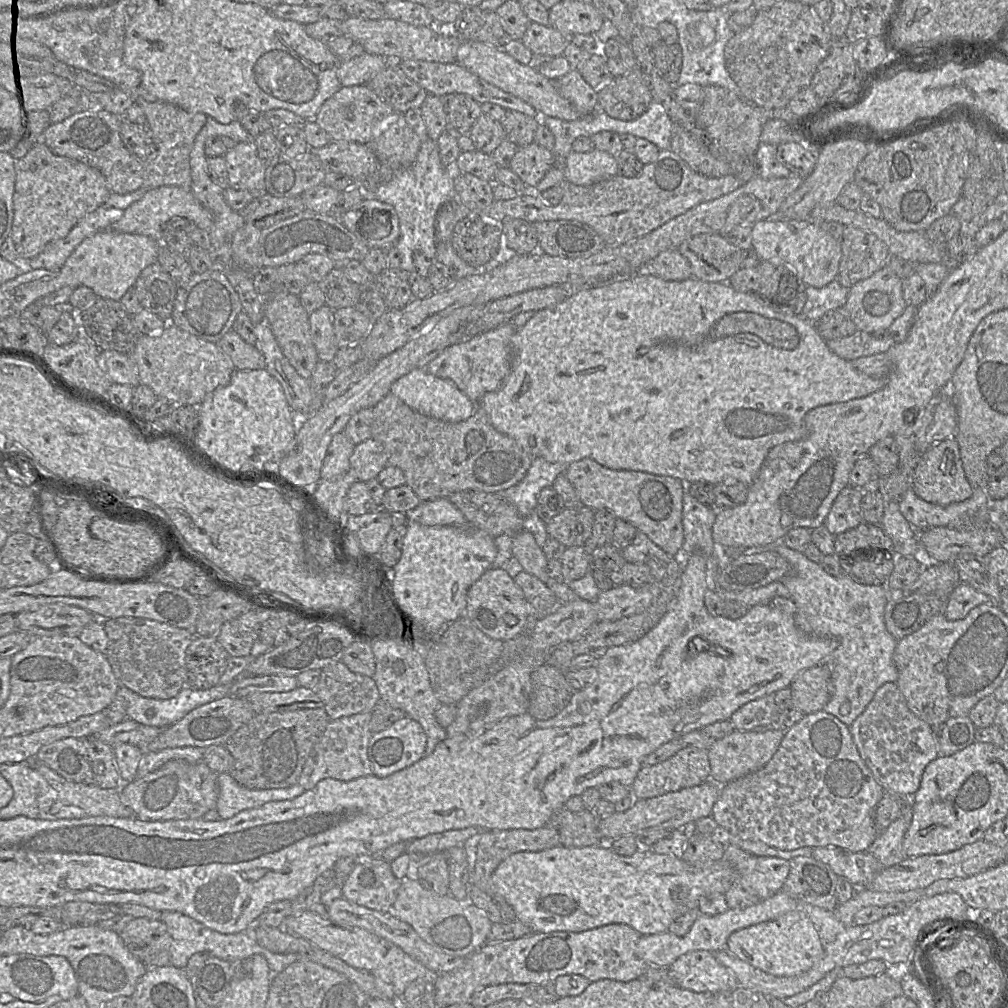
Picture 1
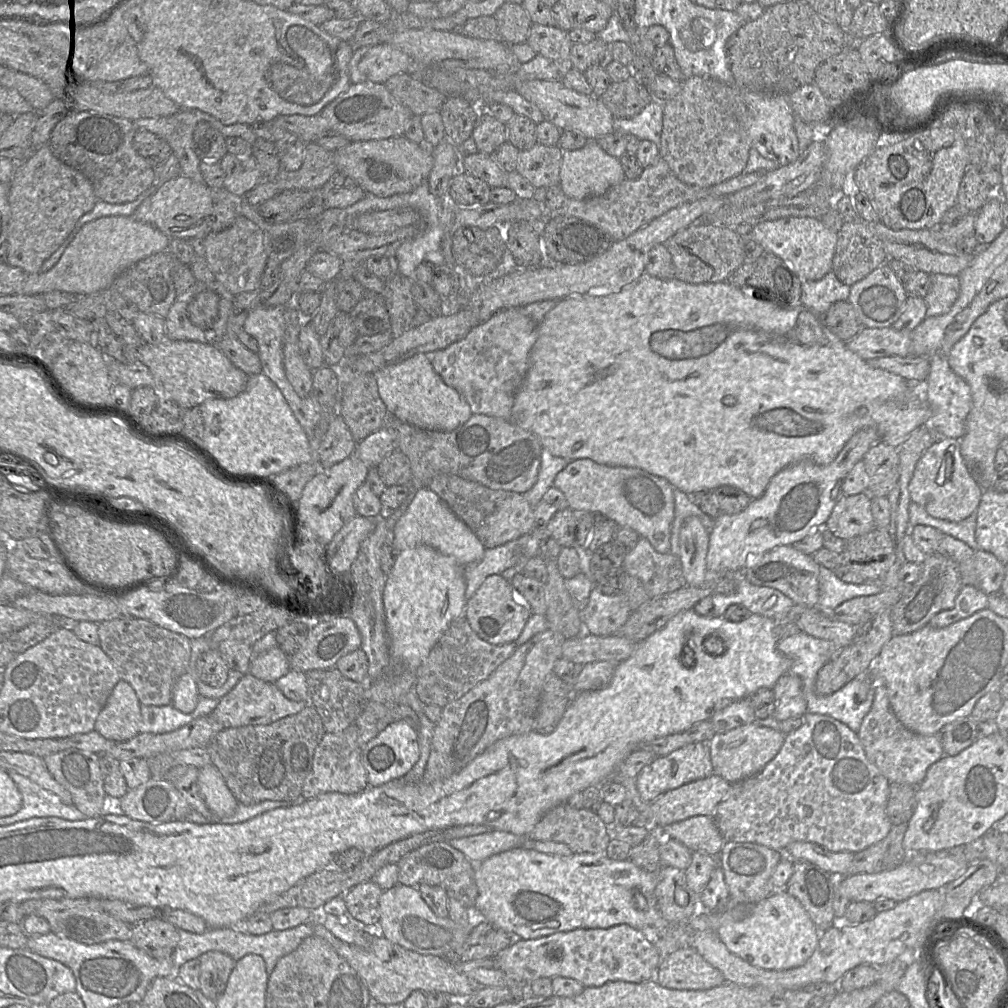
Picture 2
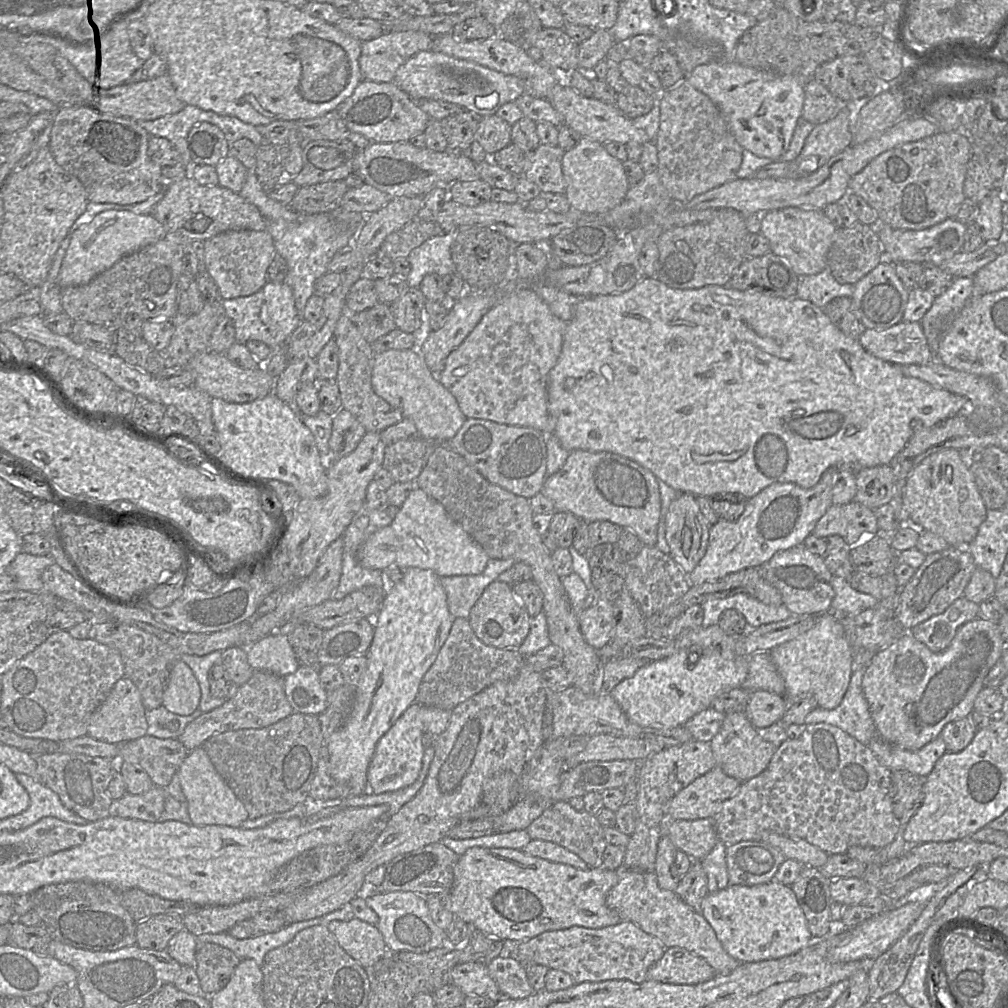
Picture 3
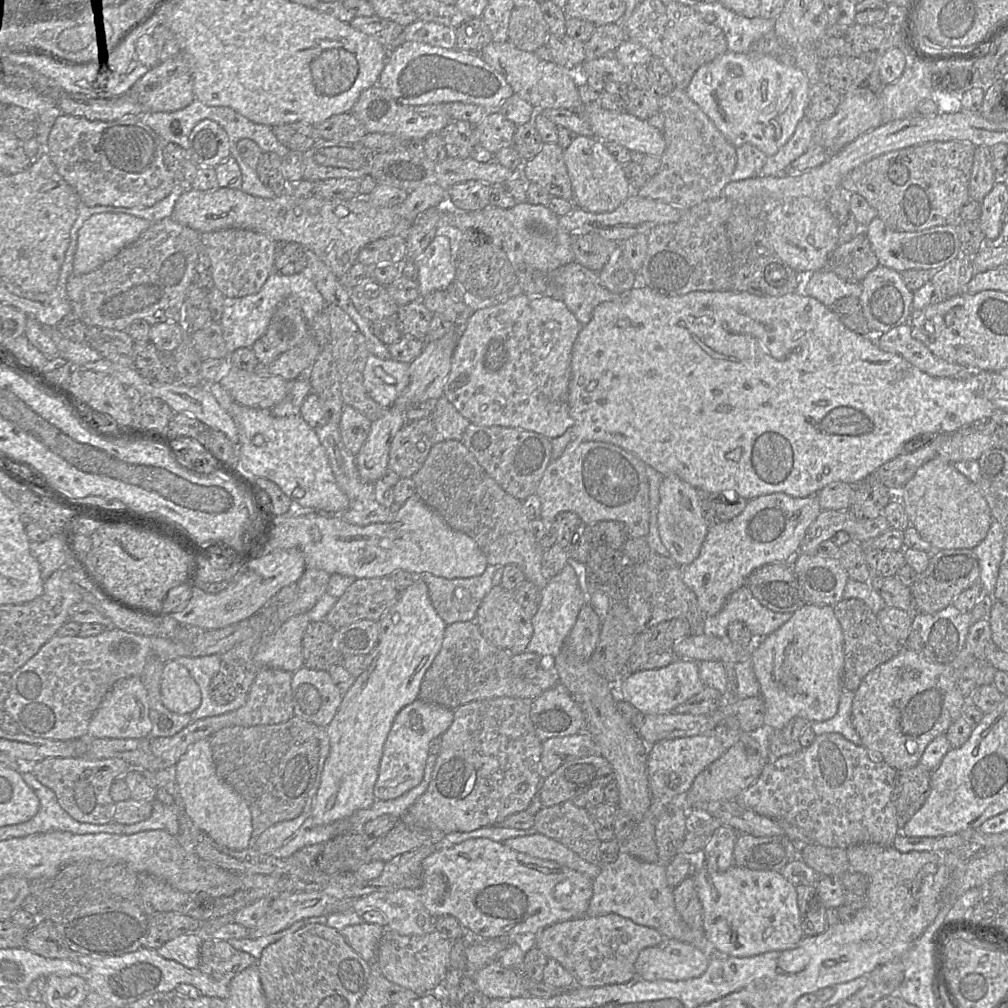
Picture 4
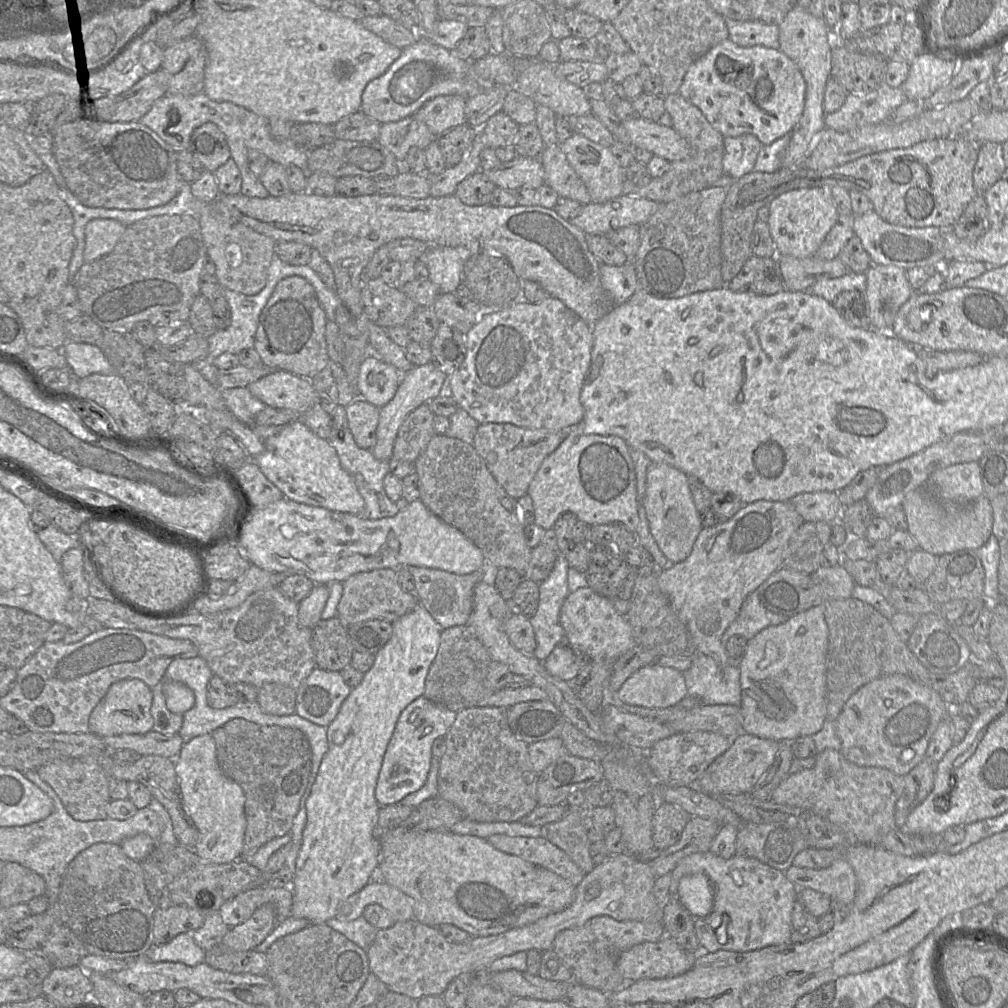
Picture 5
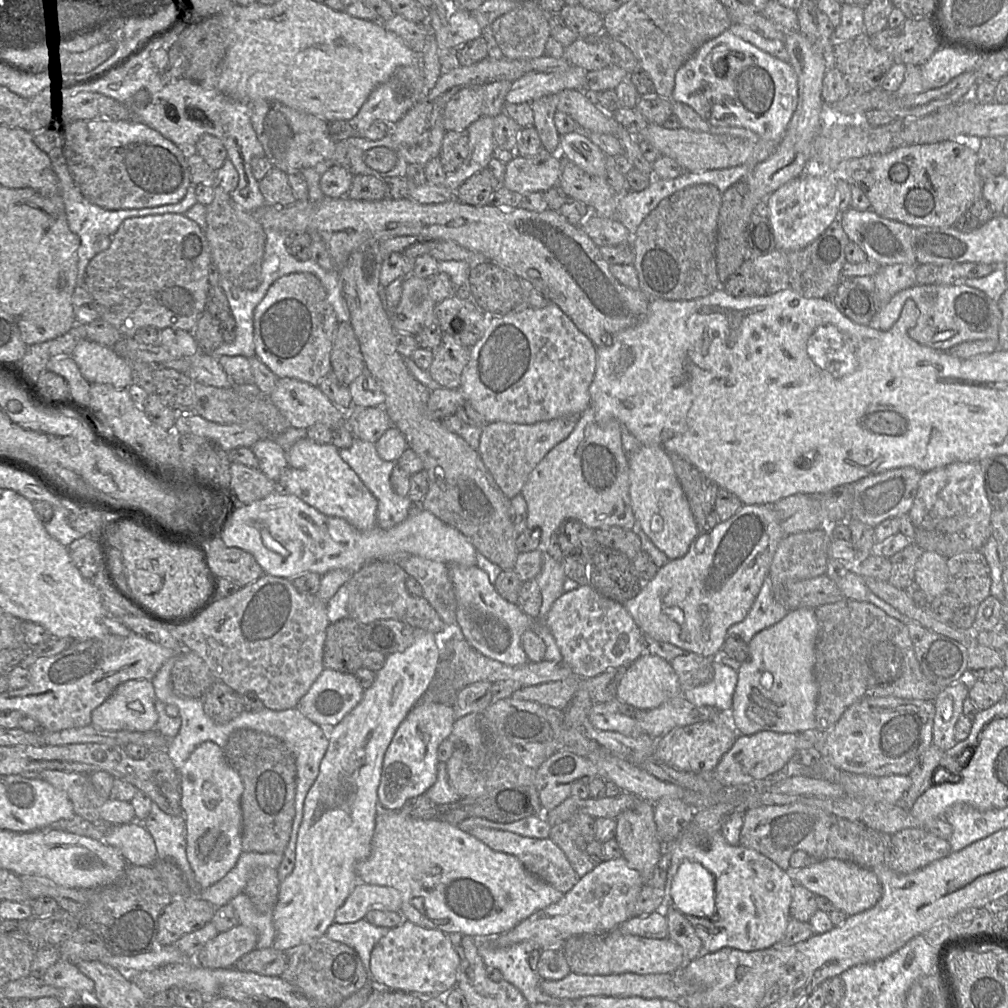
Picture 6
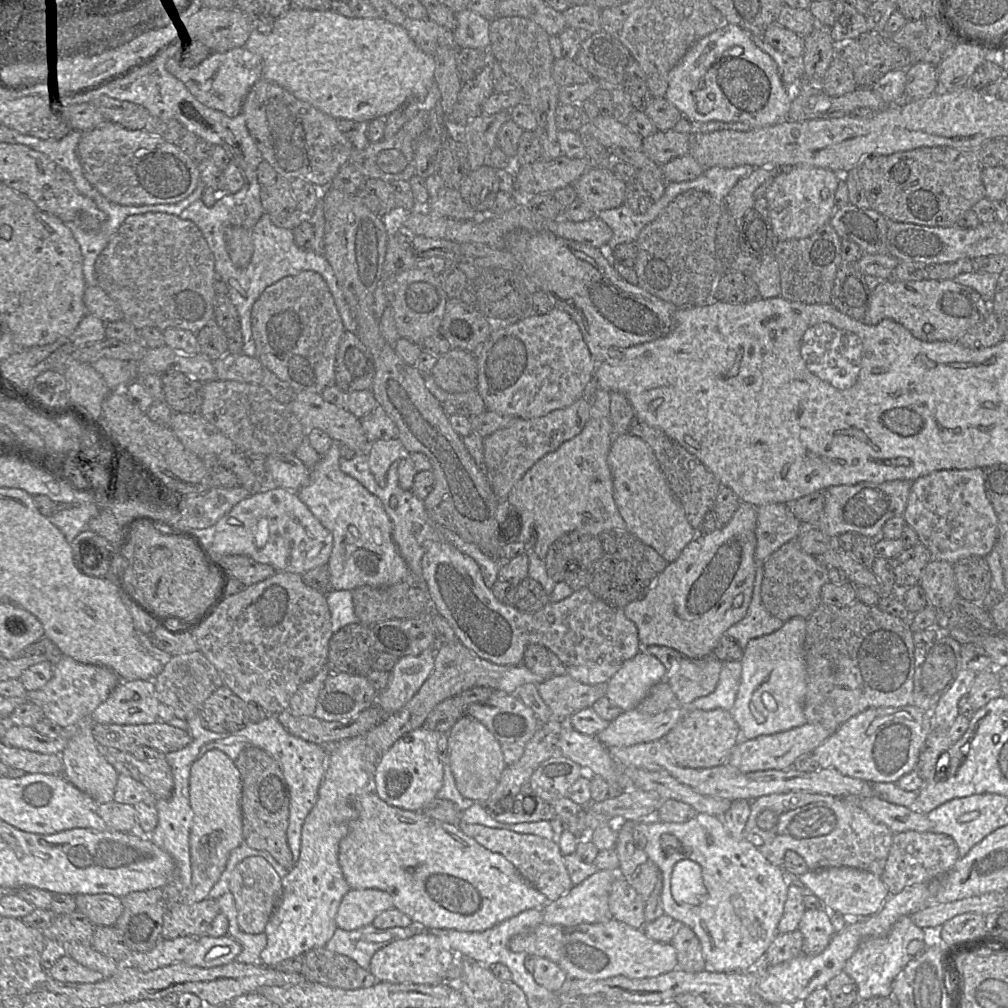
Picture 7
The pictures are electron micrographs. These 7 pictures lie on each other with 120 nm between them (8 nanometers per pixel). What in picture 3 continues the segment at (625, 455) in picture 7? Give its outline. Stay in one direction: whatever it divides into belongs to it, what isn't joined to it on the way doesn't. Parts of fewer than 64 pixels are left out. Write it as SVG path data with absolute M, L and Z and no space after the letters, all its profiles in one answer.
M679 493L671 502L665 521L669 555L687 575L706 552L710 526L693 494Z

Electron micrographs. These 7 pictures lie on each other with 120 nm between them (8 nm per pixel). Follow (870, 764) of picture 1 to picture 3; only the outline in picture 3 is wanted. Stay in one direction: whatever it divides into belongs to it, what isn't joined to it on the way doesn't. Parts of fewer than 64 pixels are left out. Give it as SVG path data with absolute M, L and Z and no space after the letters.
M878 736L873 738L868 747L883 766L890 770L907 770L922 778L931 773L938 759L947 752L941 737L915 751L889 744Z

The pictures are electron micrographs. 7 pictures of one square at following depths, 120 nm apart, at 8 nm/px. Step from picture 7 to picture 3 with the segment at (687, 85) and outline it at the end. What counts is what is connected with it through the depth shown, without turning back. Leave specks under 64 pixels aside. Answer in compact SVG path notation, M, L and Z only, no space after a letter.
M736 62L699 65L686 76L686 80L719 108L743 149L772 160L777 160L786 152L802 116L806 81L745 67Z

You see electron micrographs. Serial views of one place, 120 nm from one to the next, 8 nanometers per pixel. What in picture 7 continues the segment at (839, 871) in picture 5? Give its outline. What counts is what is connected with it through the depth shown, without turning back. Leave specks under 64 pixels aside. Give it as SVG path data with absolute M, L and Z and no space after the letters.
M829 867L820 870L808 870L800 875L801 886L818 897L830 912L845 917L867 917L877 913L890 896L887 886L880 876L861 869L850 867Z

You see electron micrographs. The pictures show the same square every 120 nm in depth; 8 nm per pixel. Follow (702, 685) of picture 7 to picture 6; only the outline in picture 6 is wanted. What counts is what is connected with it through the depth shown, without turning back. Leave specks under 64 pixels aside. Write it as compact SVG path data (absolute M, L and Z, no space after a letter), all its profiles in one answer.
M689 652L670 661L679 678L682 692L711 681L714 675L713 661L711 658Z

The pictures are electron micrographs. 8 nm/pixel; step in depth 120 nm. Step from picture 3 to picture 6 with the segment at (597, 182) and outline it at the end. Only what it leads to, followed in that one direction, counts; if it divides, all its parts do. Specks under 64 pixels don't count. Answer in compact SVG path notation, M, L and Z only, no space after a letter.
M580 129L560 136L558 155L589 175L606 178L607 156L591 141L588 134Z

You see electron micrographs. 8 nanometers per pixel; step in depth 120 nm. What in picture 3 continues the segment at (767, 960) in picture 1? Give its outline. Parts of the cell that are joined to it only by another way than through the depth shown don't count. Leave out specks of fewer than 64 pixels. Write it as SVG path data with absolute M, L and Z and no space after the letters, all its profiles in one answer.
M773 880L755 886L729 885L715 893L708 893L699 908L701 915L714 930L724 950L740 963L774 960L795 954L813 941L807 921L790 886Z

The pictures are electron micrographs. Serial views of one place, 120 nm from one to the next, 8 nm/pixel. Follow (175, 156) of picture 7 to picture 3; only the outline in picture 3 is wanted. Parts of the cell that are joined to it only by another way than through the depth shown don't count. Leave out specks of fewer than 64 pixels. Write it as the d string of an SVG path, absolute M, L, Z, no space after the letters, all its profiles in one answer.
M62 106L53 115L47 147L55 162L79 179L89 202L130 205L164 189L161 171L148 156L150 137L135 120L96 115L84 107Z

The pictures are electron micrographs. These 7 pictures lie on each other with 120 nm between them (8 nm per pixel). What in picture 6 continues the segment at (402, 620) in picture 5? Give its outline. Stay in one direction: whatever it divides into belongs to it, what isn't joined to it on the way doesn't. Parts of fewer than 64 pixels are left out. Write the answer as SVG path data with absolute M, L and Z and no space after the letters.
M416 629L414 641L409 647L386 656L384 666L376 672L373 685L364 689L357 706L337 725L326 729L329 746L321 761L318 777L304 801L295 866L291 874L280 883L278 900L273 910L274 949L285 952L326 935L329 926L335 922L337 909L358 884L355 866L371 854L376 816L380 808L377 791L385 752L401 722L427 691L436 674L439 659L440 638L431 632Z

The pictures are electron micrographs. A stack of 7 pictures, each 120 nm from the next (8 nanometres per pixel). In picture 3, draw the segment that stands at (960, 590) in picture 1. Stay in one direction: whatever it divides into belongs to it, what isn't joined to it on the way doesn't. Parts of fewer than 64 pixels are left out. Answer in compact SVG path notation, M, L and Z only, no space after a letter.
M962 595L943 613L916 625L909 633L932 652L937 653L950 645L959 627L978 617L980 617L979 604L967 600Z

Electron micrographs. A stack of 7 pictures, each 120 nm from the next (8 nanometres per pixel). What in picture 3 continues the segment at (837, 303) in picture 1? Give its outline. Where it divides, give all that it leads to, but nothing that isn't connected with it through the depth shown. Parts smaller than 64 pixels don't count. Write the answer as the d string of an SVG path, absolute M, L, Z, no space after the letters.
M826 267L821 272L803 277L796 297L808 300L820 309L838 297L851 297L855 284L840 284Z

